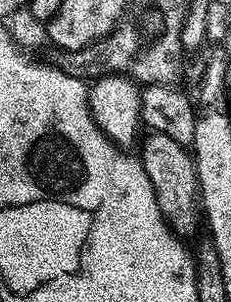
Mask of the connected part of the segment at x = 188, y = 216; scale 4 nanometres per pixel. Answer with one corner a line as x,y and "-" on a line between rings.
153,131
145,135
147,137
142,145
140,160
154,188
158,206
175,233
179,235
192,233
197,229
198,221
200,225
198,170
193,156
188,152
187,146
176,143
176,139
168,135

